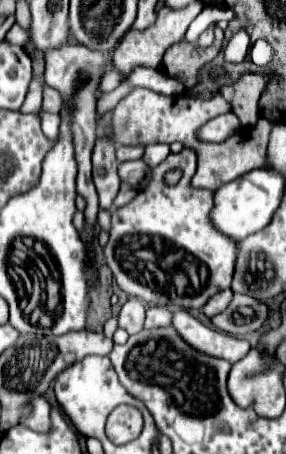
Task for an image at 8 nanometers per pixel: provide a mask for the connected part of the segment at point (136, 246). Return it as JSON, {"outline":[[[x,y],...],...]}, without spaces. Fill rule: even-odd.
{"outline":[[[184,148],[178,154],[168,154],[164,162],[152,168],[150,182],[138,190],[138,194],[122,208],[112,210],[112,226],[110,240],[104,246],[106,264],[112,270],[112,276],[120,290],[128,296],[136,296],[144,300],[148,306],[172,306],[172,308],[202,308],[210,296],[216,292],[230,288],[234,262],[236,262],[236,242],[220,234],[210,224],[212,210],[212,192],[192,188],[190,180],[196,172],[196,154],[194,150]],[[170,168],[180,168],[184,172],[182,180],[176,186],[164,184],[164,174]]]}

